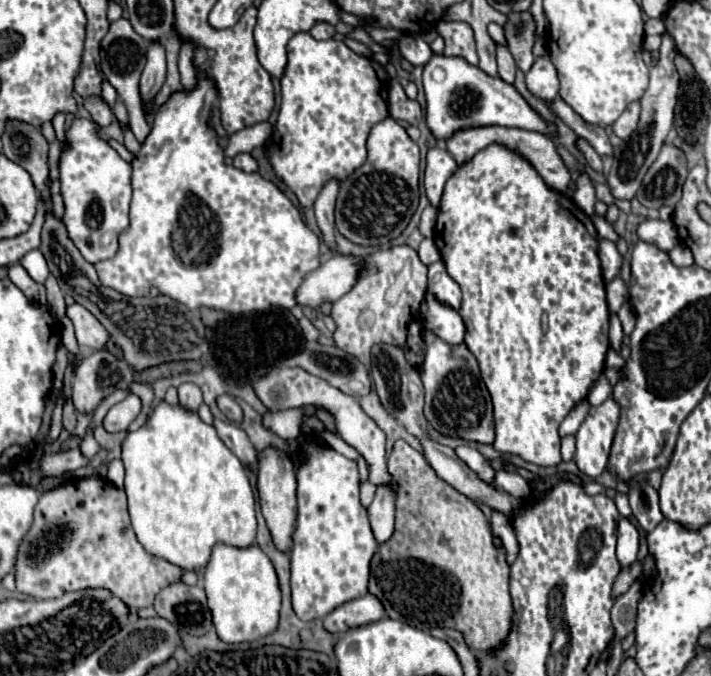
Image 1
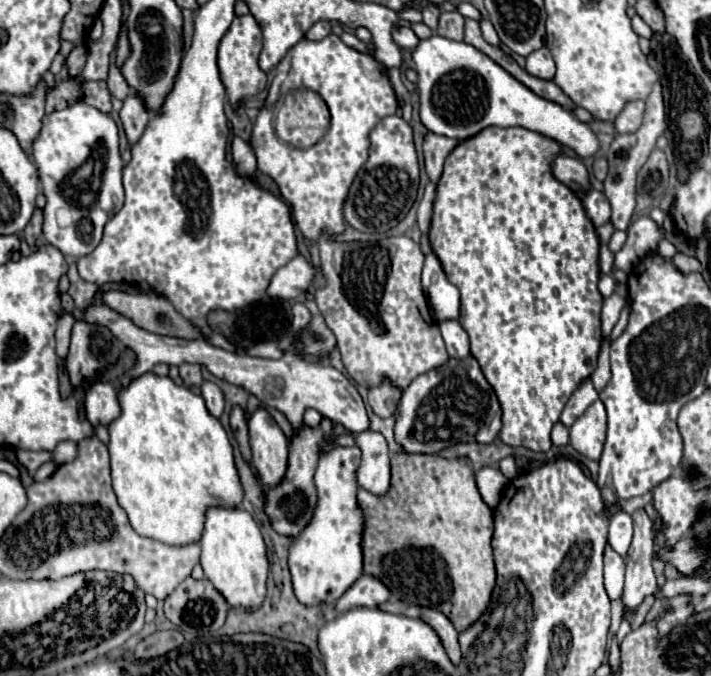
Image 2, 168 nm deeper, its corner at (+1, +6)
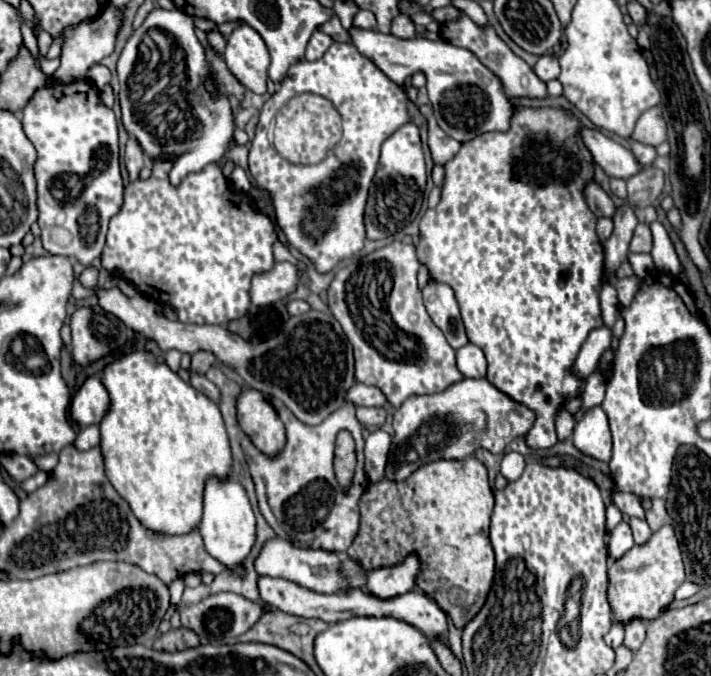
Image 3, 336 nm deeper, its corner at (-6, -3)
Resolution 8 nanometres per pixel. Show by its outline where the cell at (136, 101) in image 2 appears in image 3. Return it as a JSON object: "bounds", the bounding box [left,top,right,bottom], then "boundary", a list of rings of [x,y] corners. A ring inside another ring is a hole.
{"bounds":[124,138,144,182],"boundary":[[[132,138],[126,144],[124,164],[126,164],[126,170],[130,174],[130,182],[138,180],[138,174],[140,174],[140,170],[144,166],[144,154],[140,154],[140,146],[136,146],[136,142],[132,142]]]}

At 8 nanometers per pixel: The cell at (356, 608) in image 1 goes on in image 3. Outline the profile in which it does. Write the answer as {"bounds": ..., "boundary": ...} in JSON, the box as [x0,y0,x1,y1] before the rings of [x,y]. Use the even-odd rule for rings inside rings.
{"bounds":[366,552,420,598],"boundary":[[[410,552],[400,564],[384,566],[368,572],[366,590],[378,598],[394,598],[406,594],[414,588],[416,576],[420,572],[420,556]]]}

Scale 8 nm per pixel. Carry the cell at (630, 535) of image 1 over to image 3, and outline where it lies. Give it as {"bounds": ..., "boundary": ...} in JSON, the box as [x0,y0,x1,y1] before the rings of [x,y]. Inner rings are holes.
{"bounds":[608,522,634,558],"boundary":[[[620,522],[616,528],[610,530],[608,534],[608,556],[610,558],[620,558],[624,556],[624,552],[628,552],[634,546],[632,540],[632,530],[626,522]]]}

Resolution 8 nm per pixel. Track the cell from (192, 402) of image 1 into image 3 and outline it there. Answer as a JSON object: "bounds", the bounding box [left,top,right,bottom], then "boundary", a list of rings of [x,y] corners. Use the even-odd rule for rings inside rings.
{"bounds":[190,350,216,374],"boundary":[[[198,350],[192,354],[192,368],[190,370],[196,370],[198,374],[206,374],[208,368],[216,362],[216,356],[208,350]]]}

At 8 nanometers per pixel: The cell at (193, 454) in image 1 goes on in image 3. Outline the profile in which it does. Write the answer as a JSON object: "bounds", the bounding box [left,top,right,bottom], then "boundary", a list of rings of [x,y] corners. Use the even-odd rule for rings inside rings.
{"bounds":[100,350,232,534],"boundary":[[[134,350],[110,362],[102,370],[102,384],[110,394],[110,408],[100,422],[100,450],[108,480],[146,528],[160,534],[186,534],[198,528],[206,478],[212,474],[228,478],[232,470],[228,434],[218,404],[184,382],[166,362],[158,362],[150,350]]]}

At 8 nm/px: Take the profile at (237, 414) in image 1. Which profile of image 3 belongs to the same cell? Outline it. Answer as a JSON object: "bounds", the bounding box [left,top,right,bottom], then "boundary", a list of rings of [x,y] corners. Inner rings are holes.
{"bounds":[242,402,368,560],"boundary":[[[346,402],[336,414],[330,414],[322,424],[318,426],[304,426],[290,410],[288,410],[288,436],[286,446],[282,450],[282,456],[270,458],[264,452],[260,452],[256,446],[252,446],[250,438],[242,438],[242,450],[246,456],[246,462],[250,466],[252,478],[254,472],[264,472],[266,492],[268,492],[268,504],[278,518],[280,526],[286,530],[288,538],[300,546],[324,546],[326,550],[336,550],[342,560],[348,558],[348,548],[354,542],[358,534],[358,500],[364,494],[368,482],[364,472],[364,438],[362,438],[362,424],[356,418],[356,406],[352,402]],[[350,430],[356,440],[358,450],[358,464],[356,472],[352,476],[352,484],[348,492],[342,490],[342,486],[336,480],[334,474],[334,440],[336,432]],[[312,484],[312,490],[310,490]],[[300,492],[300,498],[292,498]]]}

